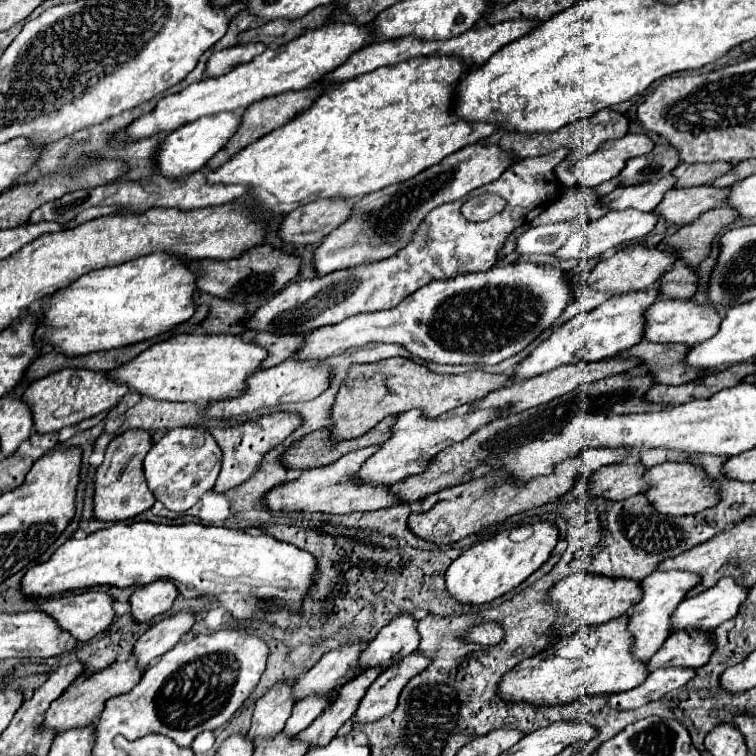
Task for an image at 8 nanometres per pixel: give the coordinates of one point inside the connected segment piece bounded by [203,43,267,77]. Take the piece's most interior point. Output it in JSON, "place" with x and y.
{"place":[219,63]}

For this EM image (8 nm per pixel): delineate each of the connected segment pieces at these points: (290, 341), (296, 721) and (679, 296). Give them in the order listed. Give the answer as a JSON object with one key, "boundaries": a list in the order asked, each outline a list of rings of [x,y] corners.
{"boundaries":[[[[257,333],[253,337],[253,343],[267,349],[267,357],[261,361],[259,369],[269,369],[269,367],[283,363],[285,359],[293,357],[297,347],[301,345],[295,335],[281,335],[279,337],[279,335],[267,335],[267,333]]],[[[315,695],[315,699],[303,699],[303,703],[295,703],[293,711],[291,711],[291,717],[285,723],[283,733],[287,737],[293,737],[299,731],[307,729],[309,723],[313,723],[323,713],[323,709],[327,705],[329,705],[327,699],[319,699],[319,695]]],[[[673,263],[669,271],[665,271],[665,275],[659,279],[657,283],[657,289],[663,297],[667,299],[677,299],[677,301],[683,301],[683,299],[691,299],[693,293],[695,293],[695,287],[697,285],[697,277],[695,277],[695,271],[691,267],[687,267],[685,263]]]]}

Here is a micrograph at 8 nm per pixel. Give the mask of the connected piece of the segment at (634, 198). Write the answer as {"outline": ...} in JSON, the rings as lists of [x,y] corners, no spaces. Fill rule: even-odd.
{"outline":[[[667,175],[655,183],[643,183],[635,187],[617,187],[613,193],[601,197],[601,205],[607,207],[609,211],[637,209],[637,211],[649,213],[659,205],[665,191],[669,191],[673,185],[675,185],[675,179]]]}

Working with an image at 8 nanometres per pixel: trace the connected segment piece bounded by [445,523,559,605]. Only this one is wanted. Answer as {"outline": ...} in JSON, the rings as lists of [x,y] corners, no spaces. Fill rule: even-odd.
{"outline":[[[535,523],[533,535],[523,543],[509,541],[509,531],[501,531],[495,537],[481,541],[461,553],[447,569],[445,581],[449,595],[463,605],[483,605],[493,599],[513,591],[521,585],[533,571],[537,571],[551,555],[551,549],[557,543],[557,527],[551,523]]]}

